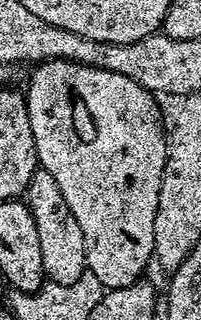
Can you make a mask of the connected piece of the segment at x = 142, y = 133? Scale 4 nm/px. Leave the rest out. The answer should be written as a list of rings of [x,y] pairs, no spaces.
[[[44,60],[37,65],[38,68],[30,76],[30,85],[24,88],[28,122],[32,126],[32,138],[36,142],[36,154],[41,171],[52,174],[52,182],[60,186],[60,194],[64,194],[64,202],[68,202],[72,215],[84,233],[84,246],[86,247],[86,266],[89,272],[100,278],[103,289],[123,288],[135,284],[143,275],[146,263],[151,263],[154,254],[154,235],[152,226],[156,222],[156,206],[160,198],[160,178],[164,174],[166,161],[166,145],[168,132],[162,128],[162,112],[158,109],[155,93],[144,86],[132,82],[132,78],[124,78],[124,74],[116,74],[112,70],[93,68],[87,64],[78,64],[74,60]]]

